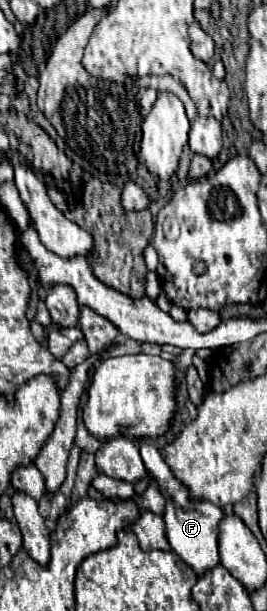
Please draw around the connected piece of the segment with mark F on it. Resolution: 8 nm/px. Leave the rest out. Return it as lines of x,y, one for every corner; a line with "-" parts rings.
140,444
140,456
144,460
146,470
158,480
160,492
168,498
166,512
164,512
164,522
166,522
166,536
172,546
172,550
196,572
196,576
202,576
204,572
210,572
214,566
220,564
220,552
218,552
218,532
220,532
220,522
224,520
226,512
224,508
202,500
202,502
192,502
188,498
188,492
182,488
182,484
172,476
170,468
162,460
158,448
150,444

